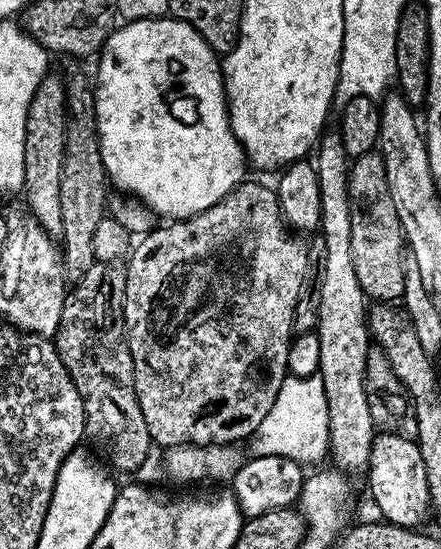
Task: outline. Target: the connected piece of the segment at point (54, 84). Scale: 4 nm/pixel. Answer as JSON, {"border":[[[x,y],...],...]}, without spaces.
{"border":[[[48,75],[43,78],[33,95],[33,103],[29,103],[29,115],[25,119],[25,179],[22,192],[27,193],[27,205],[30,216],[41,223],[41,227],[53,239],[63,236],[61,227],[61,167],[65,155],[65,131],[67,130],[67,96],[63,86],[63,78],[59,75]]]}

